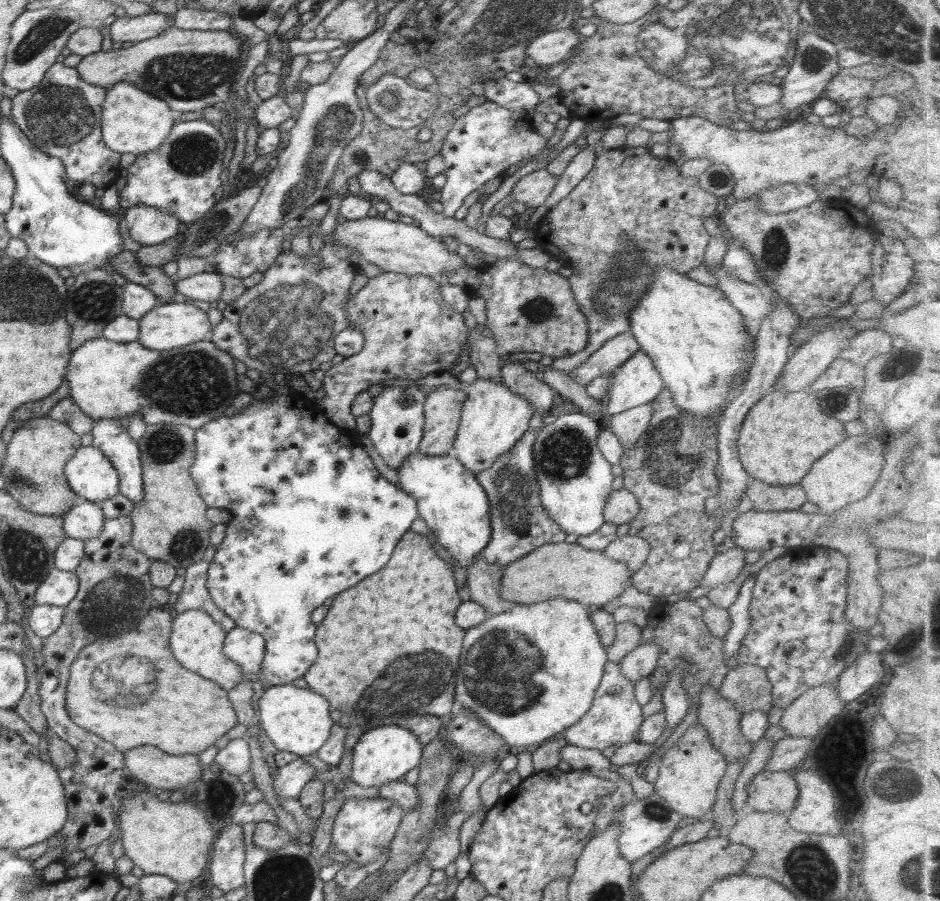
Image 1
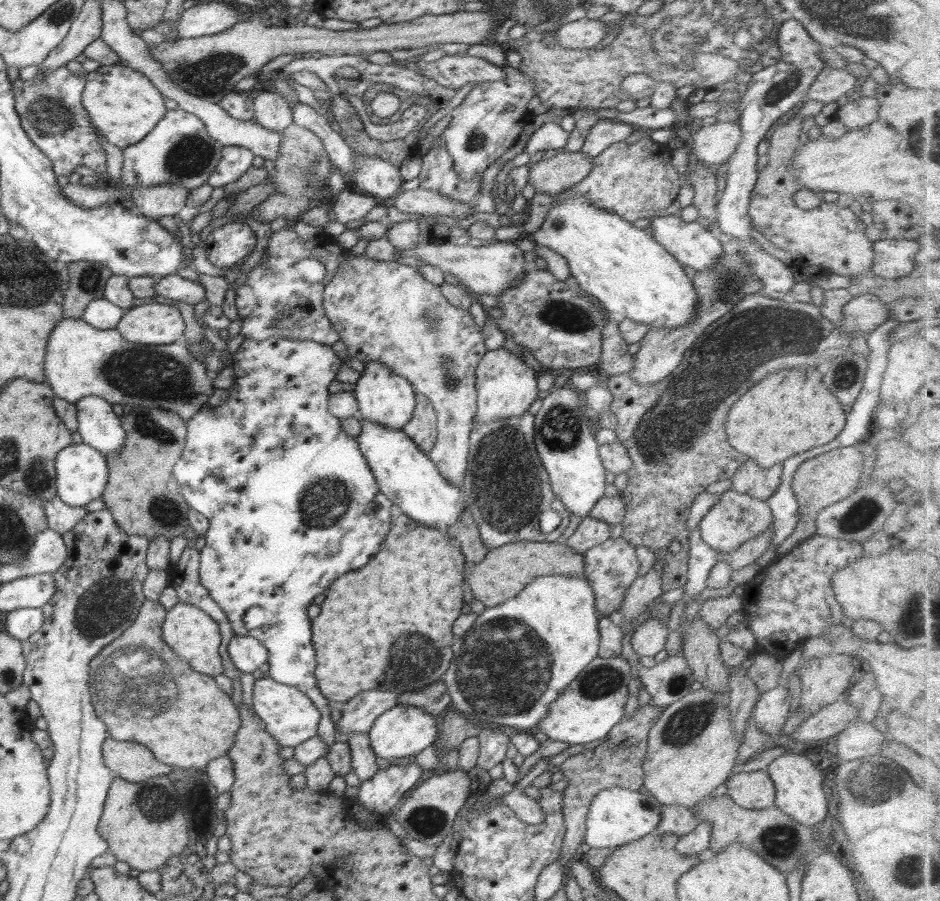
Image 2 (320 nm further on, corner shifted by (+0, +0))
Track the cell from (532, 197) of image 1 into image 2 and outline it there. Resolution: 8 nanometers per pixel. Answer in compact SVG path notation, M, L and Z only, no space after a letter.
M576 152L557 153L548 159L539 160L530 169L529 181L536 193L554 195L572 188L590 174L593 159Z

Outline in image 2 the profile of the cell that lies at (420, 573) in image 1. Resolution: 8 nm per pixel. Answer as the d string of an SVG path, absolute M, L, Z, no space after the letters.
M395 511L392 518L392 528L389 530L388 536L384 540L384 548L380 546L380 552L374 556L372 562L372 568L370 570L378 570L378 572L348 572L340 578L336 578L336 582L332 582L332 586L328 586L328 590L324 592L324 602L320 604L320 614L318 618L312 622L312 642L314 642L314 648L316 648L316 660L318 660L318 666L316 666L316 678L318 688L320 692L331 702L333 705L343 706L352 697L358 693L363 693L364 690L380 689L383 691L396 691L399 695L405 692L412 692L413 690L420 690L433 682L439 681L443 678L445 672L450 666L452 660L452 650L450 648L416 648L418 646L418 634L408 634L408 632L420 632L426 642L430 642L430 646L452 646L452 640L454 640L454 634L452 634L452 624L454 620L460 616L462 612L462 584L465 580L462 578L464 573L465 558L460 552L460 546L456 540L452 540L448 534L443 530L437 528L427 527L418 524L411 520L406 514L399 511Z

